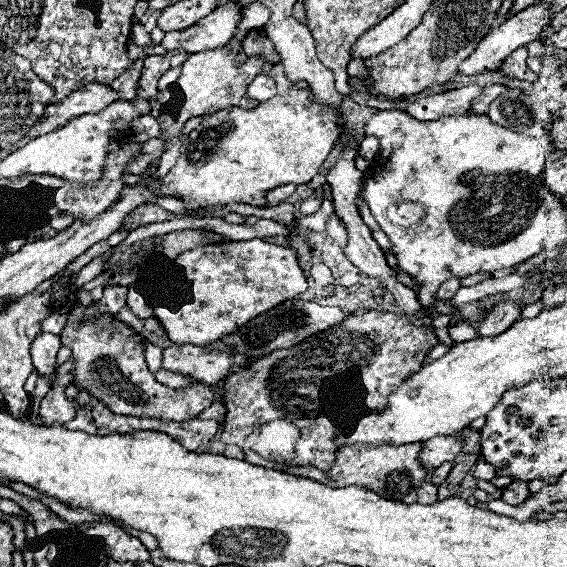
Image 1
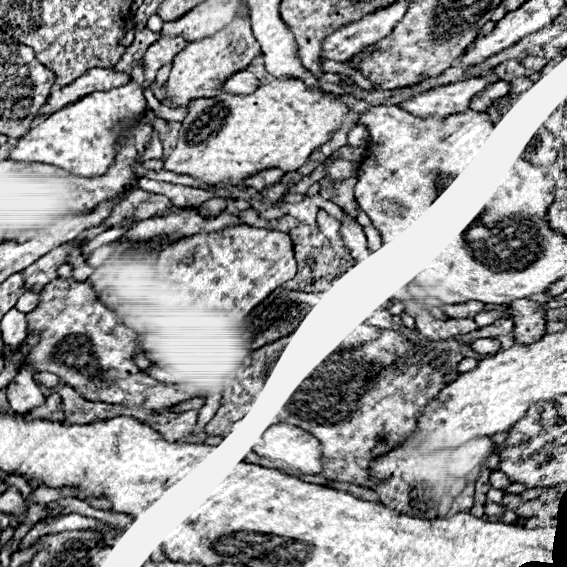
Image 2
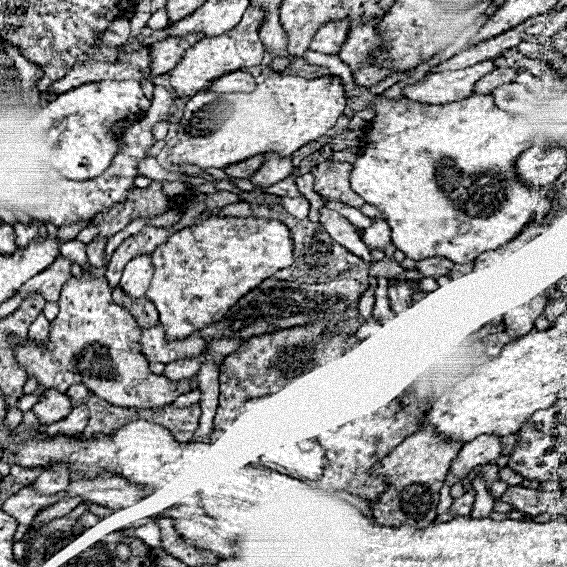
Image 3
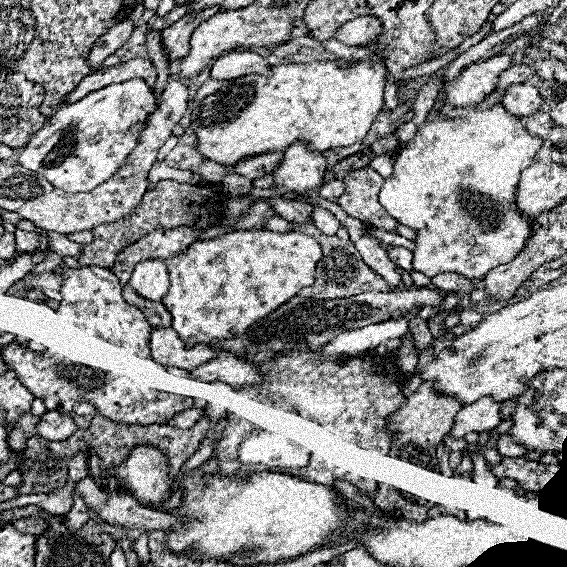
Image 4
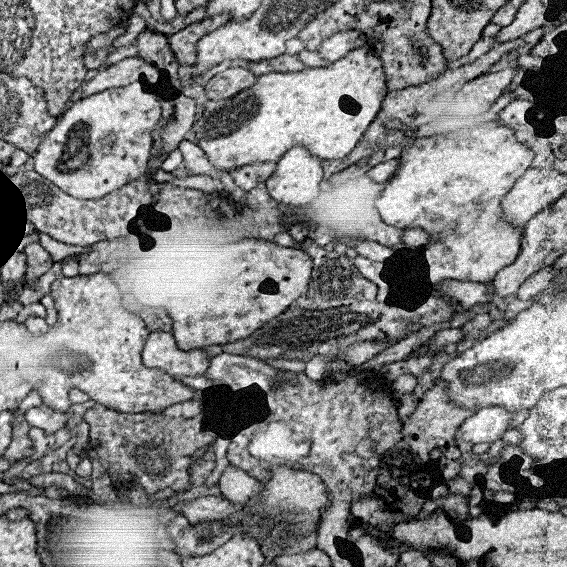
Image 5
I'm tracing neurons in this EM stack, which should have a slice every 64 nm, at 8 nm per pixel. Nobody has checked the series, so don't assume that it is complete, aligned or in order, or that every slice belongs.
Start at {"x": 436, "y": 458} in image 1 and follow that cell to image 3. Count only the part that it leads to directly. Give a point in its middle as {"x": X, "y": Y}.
{"x": 483, "y": 450}

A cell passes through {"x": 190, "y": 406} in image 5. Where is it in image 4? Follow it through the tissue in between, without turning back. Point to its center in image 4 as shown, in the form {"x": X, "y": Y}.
{"x": 187, "y": 419}

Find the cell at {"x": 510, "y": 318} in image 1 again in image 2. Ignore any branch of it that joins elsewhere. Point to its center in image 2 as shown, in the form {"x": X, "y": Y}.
{"x": 530, "y": 318}

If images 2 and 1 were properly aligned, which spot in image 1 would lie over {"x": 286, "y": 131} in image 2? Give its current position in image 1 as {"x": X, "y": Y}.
{"x": 301, "y": 140}

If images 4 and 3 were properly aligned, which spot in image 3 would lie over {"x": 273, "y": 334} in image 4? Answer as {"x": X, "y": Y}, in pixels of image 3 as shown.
{"x": 251, "y": 321}

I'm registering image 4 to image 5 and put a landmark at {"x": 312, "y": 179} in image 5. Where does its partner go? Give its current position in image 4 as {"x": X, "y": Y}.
{"x": 320, "y": 165}

